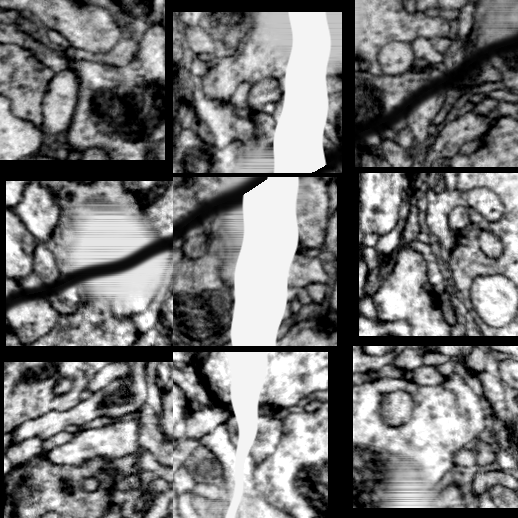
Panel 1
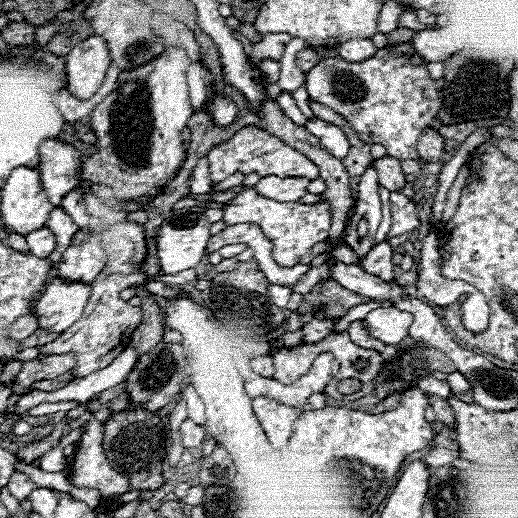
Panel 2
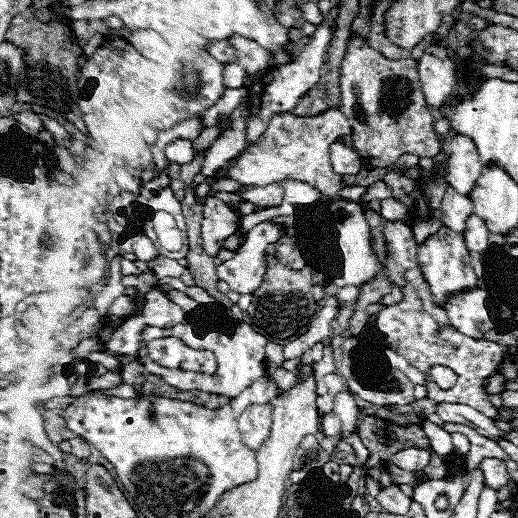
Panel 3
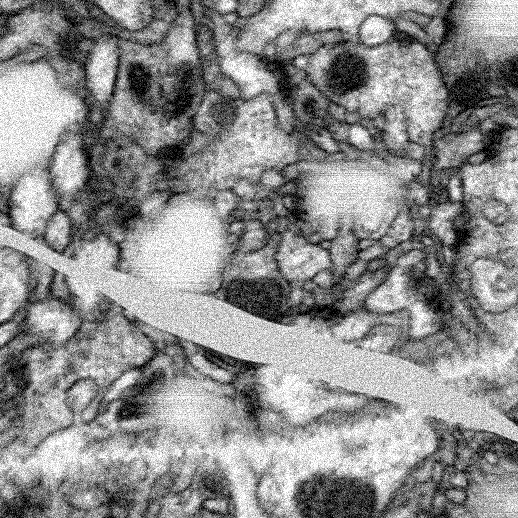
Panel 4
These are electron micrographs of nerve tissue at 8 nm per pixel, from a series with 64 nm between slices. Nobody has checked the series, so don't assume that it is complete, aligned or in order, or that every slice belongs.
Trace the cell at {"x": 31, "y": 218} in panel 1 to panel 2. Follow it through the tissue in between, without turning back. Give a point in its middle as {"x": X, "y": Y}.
{"x": 58, "y": 164}

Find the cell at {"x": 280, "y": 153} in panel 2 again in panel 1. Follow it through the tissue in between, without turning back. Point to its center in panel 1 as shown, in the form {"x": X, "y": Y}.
{"x": 201, "y": 188}

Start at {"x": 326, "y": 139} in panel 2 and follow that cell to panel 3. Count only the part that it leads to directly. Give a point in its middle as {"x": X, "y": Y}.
{"x": 183, "y": 152}

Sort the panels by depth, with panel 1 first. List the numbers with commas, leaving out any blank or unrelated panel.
1, 4, 3, 2

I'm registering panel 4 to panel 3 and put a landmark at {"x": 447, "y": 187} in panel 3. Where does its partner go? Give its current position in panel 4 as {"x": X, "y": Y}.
{"x": 86, "y": 181}

